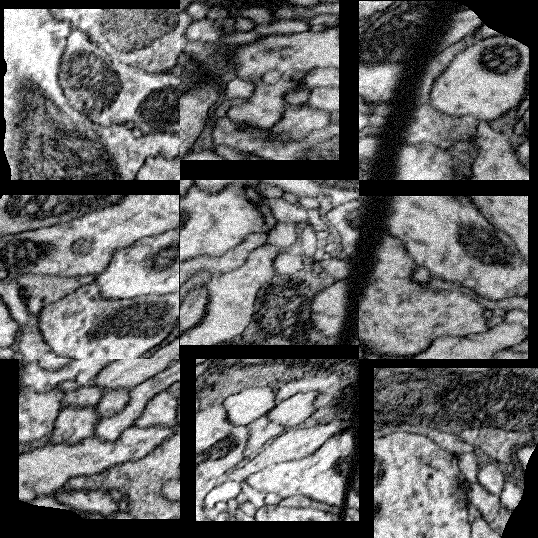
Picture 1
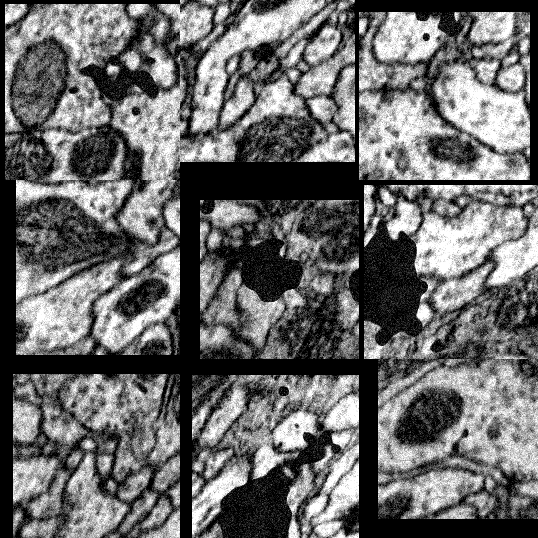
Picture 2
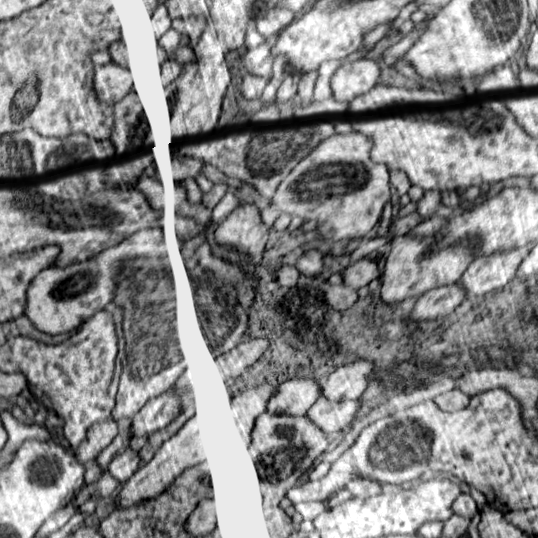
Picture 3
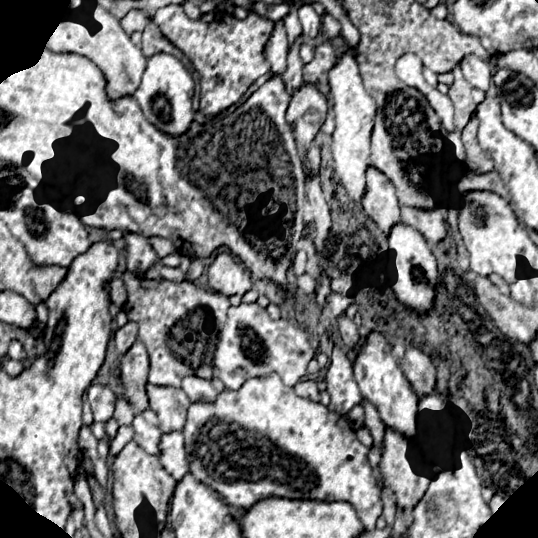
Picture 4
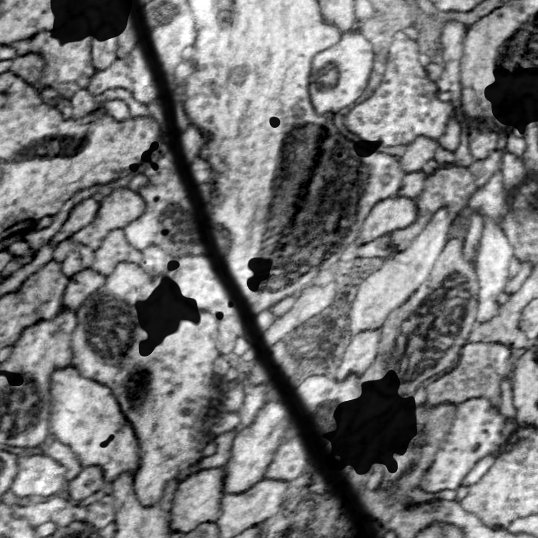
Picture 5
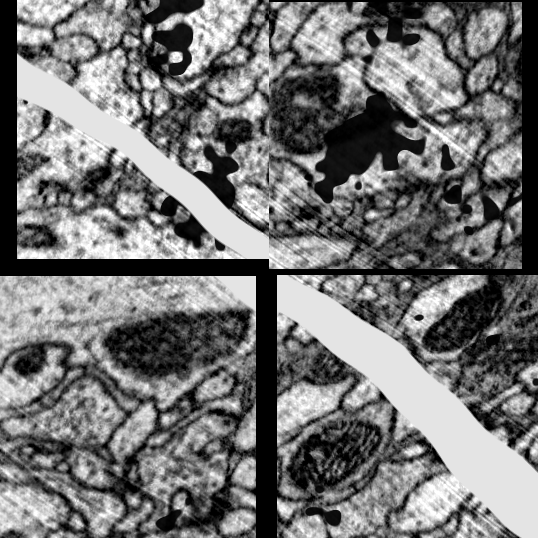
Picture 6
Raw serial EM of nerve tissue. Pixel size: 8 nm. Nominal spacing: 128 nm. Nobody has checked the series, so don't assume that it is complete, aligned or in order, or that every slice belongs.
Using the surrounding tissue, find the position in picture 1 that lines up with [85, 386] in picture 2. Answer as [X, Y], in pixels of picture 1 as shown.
[62, 309]

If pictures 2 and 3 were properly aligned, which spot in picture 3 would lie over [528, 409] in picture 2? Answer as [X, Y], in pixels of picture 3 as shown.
[511, 437]

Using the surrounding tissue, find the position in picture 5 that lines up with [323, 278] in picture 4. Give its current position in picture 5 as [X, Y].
[274, 327]

